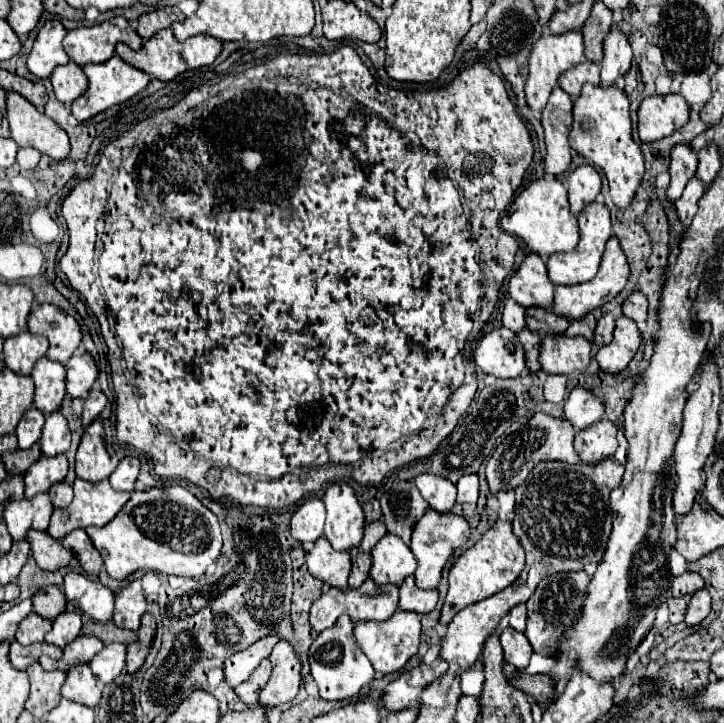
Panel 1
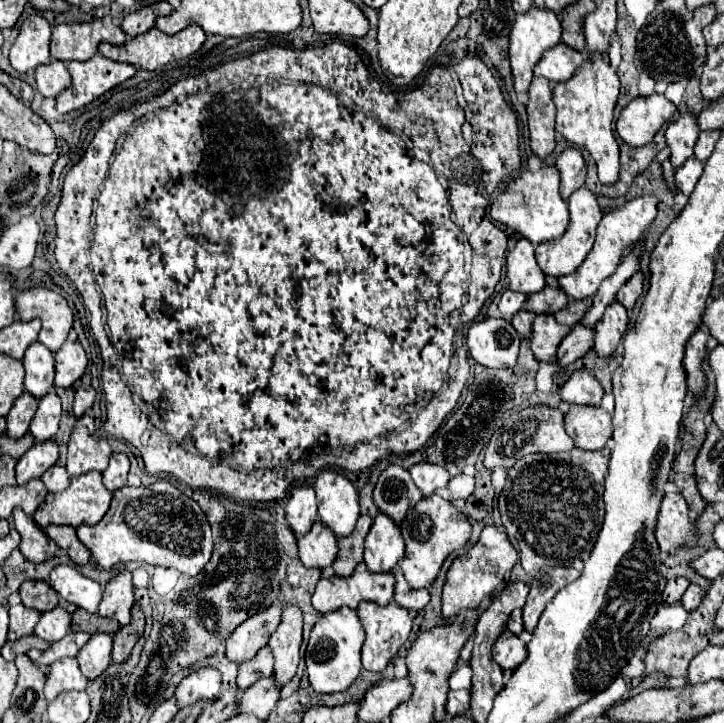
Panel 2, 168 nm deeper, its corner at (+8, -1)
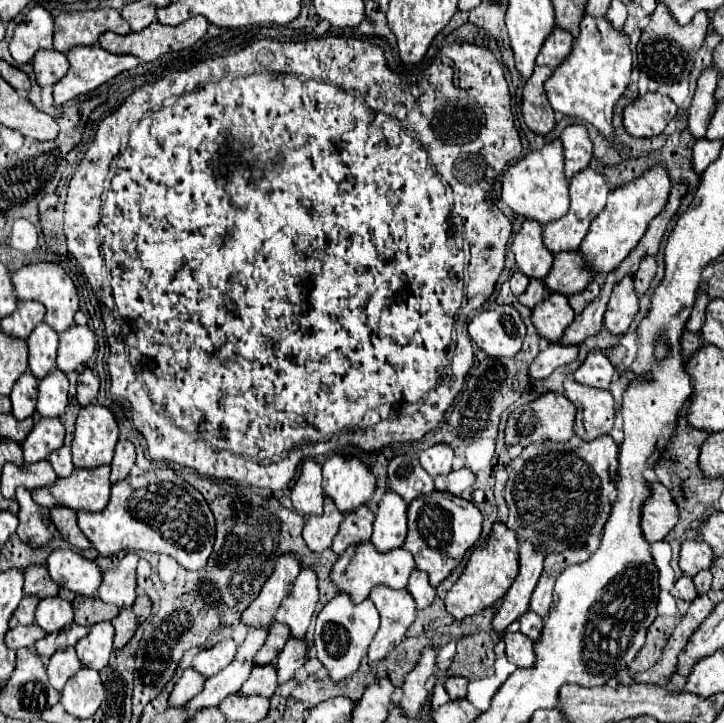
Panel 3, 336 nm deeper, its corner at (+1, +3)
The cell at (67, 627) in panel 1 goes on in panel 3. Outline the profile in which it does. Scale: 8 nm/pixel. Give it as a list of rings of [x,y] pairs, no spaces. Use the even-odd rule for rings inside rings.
[[[60,596],[40,600],[36,608],[36,624],[46,632],[56,632],[70,626],[72,620],[72,604],[62,600]]]

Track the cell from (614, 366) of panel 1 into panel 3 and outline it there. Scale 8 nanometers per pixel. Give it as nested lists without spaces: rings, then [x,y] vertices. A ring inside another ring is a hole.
[[[626,276],[612,288],[612,296],[610,296],[610,302],[608,302],[608,308],[606,308],[606,314],[604,314],[604,324],[612,334],[624,334],[628,330],[628,326],[632,324],[636,312],[638,312],[638,294],[634,292],[632,276],[630,278]]]

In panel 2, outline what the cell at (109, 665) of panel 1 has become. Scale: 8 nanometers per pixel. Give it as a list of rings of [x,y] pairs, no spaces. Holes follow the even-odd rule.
[[[103,632],[93,634],[91,640],[81,648],[81,652],[77,654],[77,662],[81,672],[89,680],[95,680],[107,670],[107,666],[111,664],[111,648],[113,648],[113,638]]]

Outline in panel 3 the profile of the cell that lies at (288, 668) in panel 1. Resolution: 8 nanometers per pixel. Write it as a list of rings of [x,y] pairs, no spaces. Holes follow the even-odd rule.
[[[302,568],[298,578],[292,584],[292,590],[278,606],[274,620],[290,626],[292,636],[302,638],[310,626],[314,608],[318,602],[318,578],[310,568]]]

